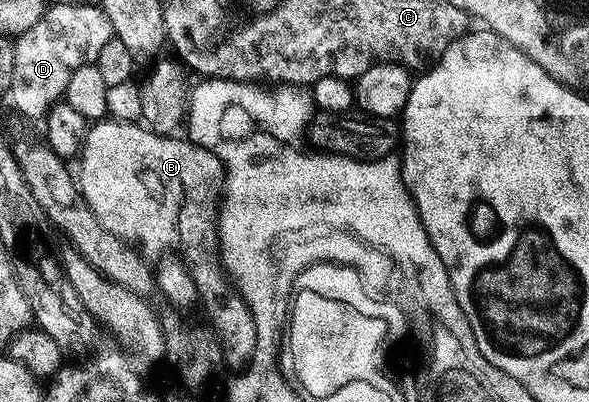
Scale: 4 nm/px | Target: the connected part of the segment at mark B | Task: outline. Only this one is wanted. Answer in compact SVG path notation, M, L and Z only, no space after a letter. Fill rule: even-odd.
M103 119L97 123L91 124L89 128L87 128L86 142L82 144L82 151L77 164L78 163L78 173L76 169L76 184L80 190L81 200L84 202L85 208L90 209L92 215L96 215L96 219L101 223L102 229L106 233L116 235L127 246L137 247L147 258L154 257L153 259L158 259L163 255L175 253L183 264L186 265L186 270L192 275L192 283L196 283L196 291L198 292L201 308L206 308L206 317L210 320L210 322L208 322L209 328L222 345L223 362L225 362L227 366L237 367L247 354L254 354L256 351L256 340L254 337L254 327L253 324L251 324L252 311L246 305L246 300L238 294L230 278L227 277L218 252L218 210L220 208L220 190L224 184L222 160L212 151L208 151L204 147L194 144L194 142L189 139L183 139L183 141L181 141L178 135L154 133L151 129L147 129L141 124L132 121Z

